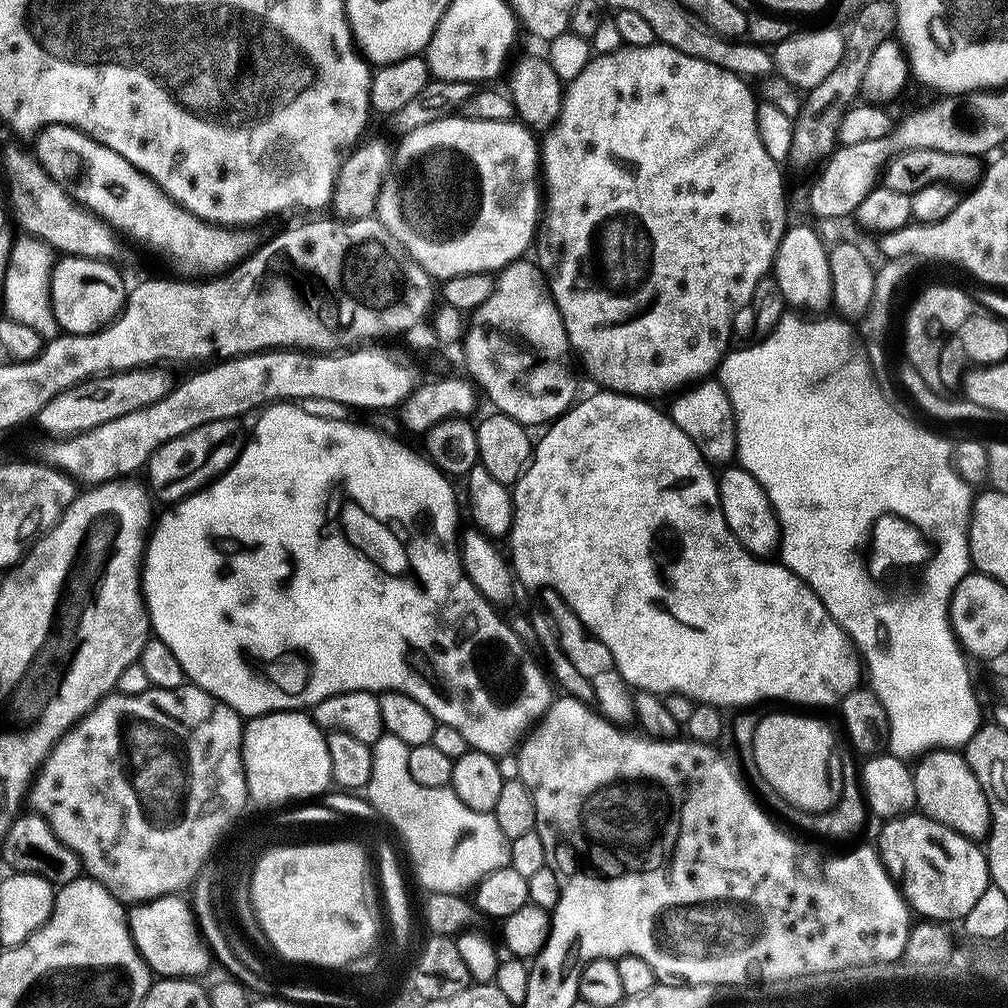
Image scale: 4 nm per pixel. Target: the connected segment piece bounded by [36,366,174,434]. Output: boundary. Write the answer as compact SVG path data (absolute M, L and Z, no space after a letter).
M167 367L125 368L123 371L109 372L85 380L51 399L36 417L37 421L44 429L52 432L50 434L75 434L92 429L102 422L122 418L122 414L130 414L142 406L150 406L172 391L174 379L164 368Z

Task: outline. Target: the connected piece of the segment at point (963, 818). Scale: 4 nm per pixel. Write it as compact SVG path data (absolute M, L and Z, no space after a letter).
M937 750L919 757L914 775L916 802L923 815L942 822L942 826L962 834L973 842L983 841L992 831L992 815L986 794L959 751Z

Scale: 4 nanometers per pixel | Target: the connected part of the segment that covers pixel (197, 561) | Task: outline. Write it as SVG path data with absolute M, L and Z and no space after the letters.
M277 402L267 405L255 417L255 419L257 418L256 425L250 428L250 435L247 437L245 446L240 451L237 460L223 474L217 476L211 484L205 484L199 492L193 492L184 500L165 507L168 509L161 516L159 513L158 519L150 532L150 539L146 545L142 565L144 603L148 609L150 628L155 639L166 642L170 646L170 650L174 650L174 656L178 658L185 677L195 687L206 690L211 696L218 698L224 704L228 704L244 718L265 716L268 712L308 710L311 709L313 704L322 702L322 698L330 698L334 694L342 694L343 692L374 692L377 694L401 692L402 694L410 694L410 698L414 698L414 702L422 702L422 706L426 706L426 710L430 710L430 714L434 714L434 718L439 723L454 726L454 730L459 730L466 737L469 749L485 752L495 757L513 751L521 743L525 733L539 721L545 710L550 707L554 699L554 693L548 686L543 672L536 666L531 654L524 649L527 648L525 641L521 640L520 635L516 633L507 619L503 620L496 613L499 611L489 604L487 598L477 590L474 582L464 572L464 564L460 560L460 548L458 547L458 532L456 536L456 527L460 524L460 512L456 509L456 492L452 489L453 481L441 472L428 459L427 455L421 454L419 451L416 453L414 449L407 448L402 441L395 440L394 437L387 436L386 433L379 432L376 428L367 428L364 424L351 424L348 420L327 420L324 416L311 416L304 408L307 407L296 402Z

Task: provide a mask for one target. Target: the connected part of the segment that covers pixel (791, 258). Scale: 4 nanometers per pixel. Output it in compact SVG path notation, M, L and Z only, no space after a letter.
M800 224L789 227L776 251L774 278L782 290L785 305L792 310L805 308L808 314L824 314L832 303L832 275L828 261L828 248L820 241L818 233Z

